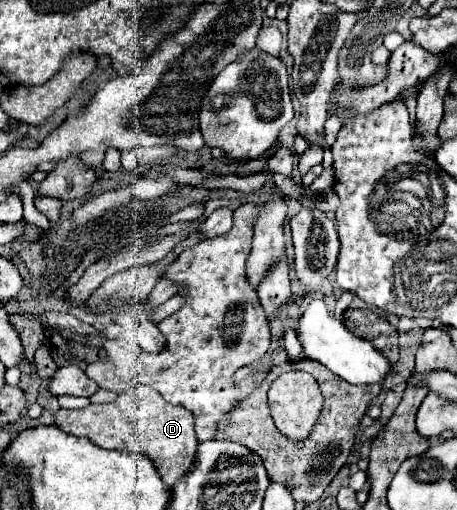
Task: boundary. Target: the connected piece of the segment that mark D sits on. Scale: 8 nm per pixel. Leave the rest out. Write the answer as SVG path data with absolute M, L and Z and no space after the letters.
M135 386L117 396L109 404L89 404L81 410L59 410L55 424L75 436L85 436L101 448L127 450L133 454L145 454L153 460L161 479L170 489L189 470L193 463L197 438L193 432L193 414L181 406L167 404L149 386Z

